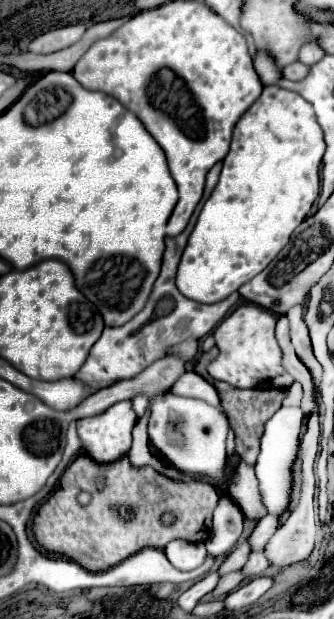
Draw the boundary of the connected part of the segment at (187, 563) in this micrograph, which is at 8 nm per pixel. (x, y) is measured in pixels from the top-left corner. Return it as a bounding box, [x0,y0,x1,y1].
[164,539,206,571]

